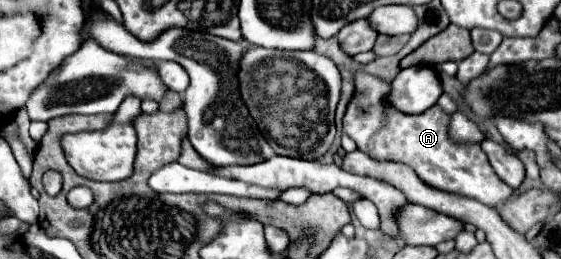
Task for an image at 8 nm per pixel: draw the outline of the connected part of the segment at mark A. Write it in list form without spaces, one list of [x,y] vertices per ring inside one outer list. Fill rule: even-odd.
[[[365,72],[355,74],[355,94],[343,116],[343,132],[355,140],[355,144],[361,152],[365,152],[367,156],[373,156],[375,160],[391,160],[391,162],[407,164],[415,170],[415,174],[421,178],[421,182],[425,182],[431,188],[439,188],[443,192],[455,192],[459,196],[475,198],[481,204],[487,204],[493,208],[497,208],[509,200],[509,196],[513,194],[513,188],[509,188],[505,182],[501,182],[501,178],[497,178],[497,174],[491,168],[487,154],[481,150],[481,146],[479,144],[457,144],[451,140],[451,136],[449,136],[451,114],[447,114],[439,106],[431,106],[423,114],[397,112],[395,106],[389,106],[389,100],[387,100],[389,90],[391,90],[391,82],[387,82],[383,78],[377,78],[373,74],[365,74]]]

